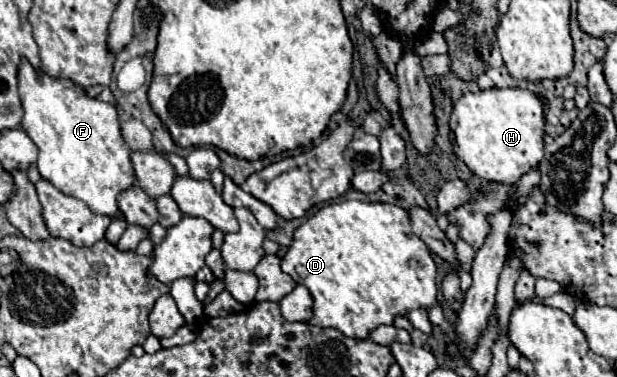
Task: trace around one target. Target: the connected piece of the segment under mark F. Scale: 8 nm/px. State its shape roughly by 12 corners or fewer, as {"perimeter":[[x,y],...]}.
{"perimeter":[[22,60],[38,172],[94,214],[134,186],[116,108]]}

